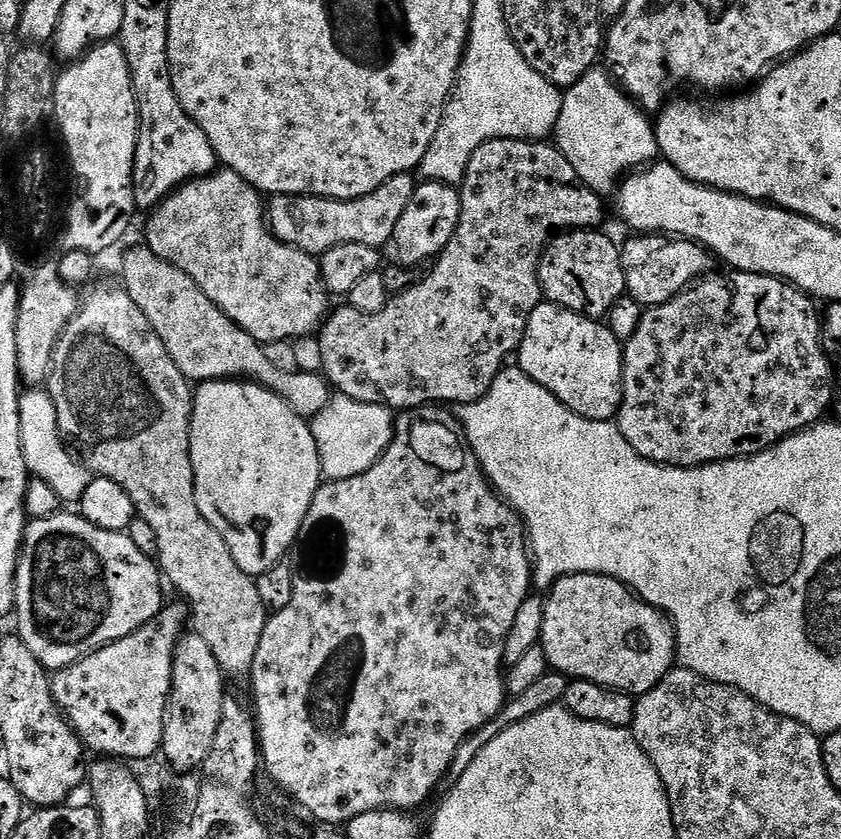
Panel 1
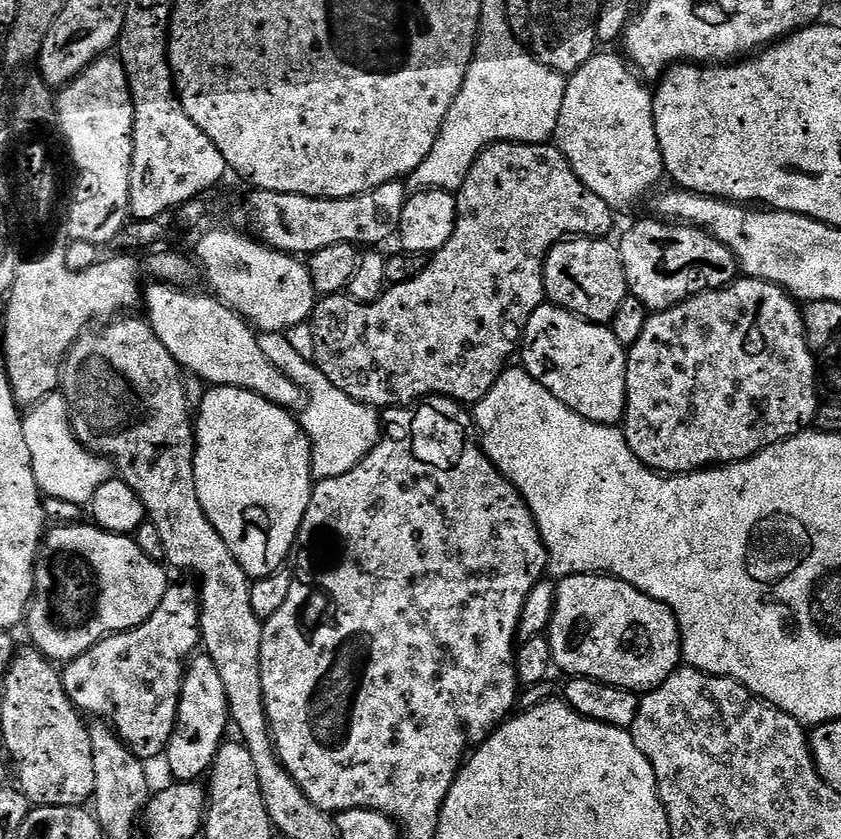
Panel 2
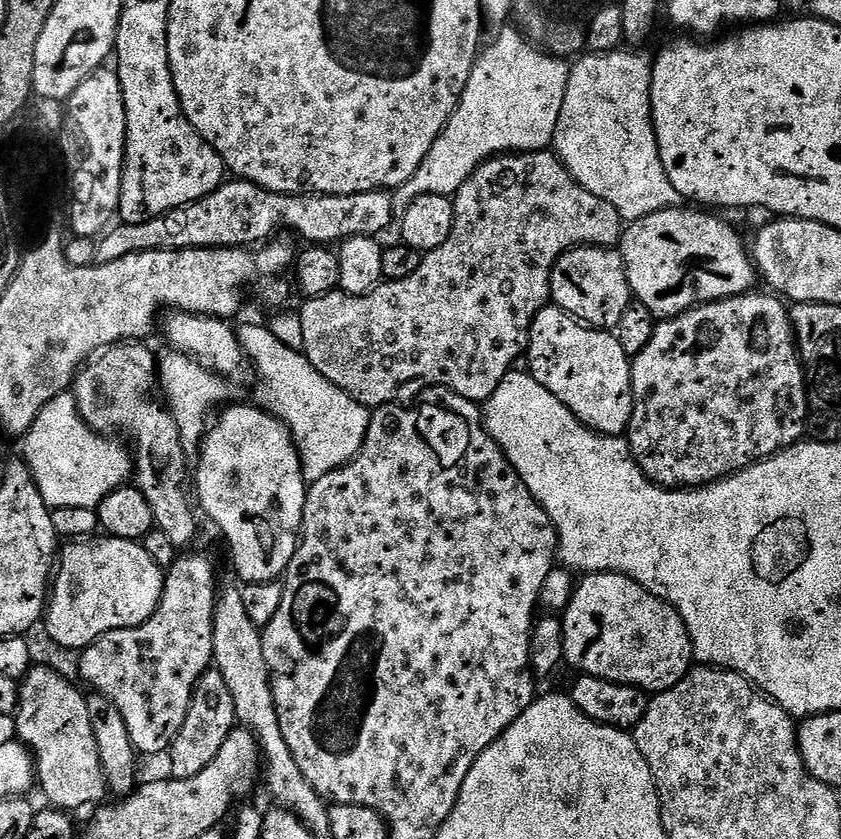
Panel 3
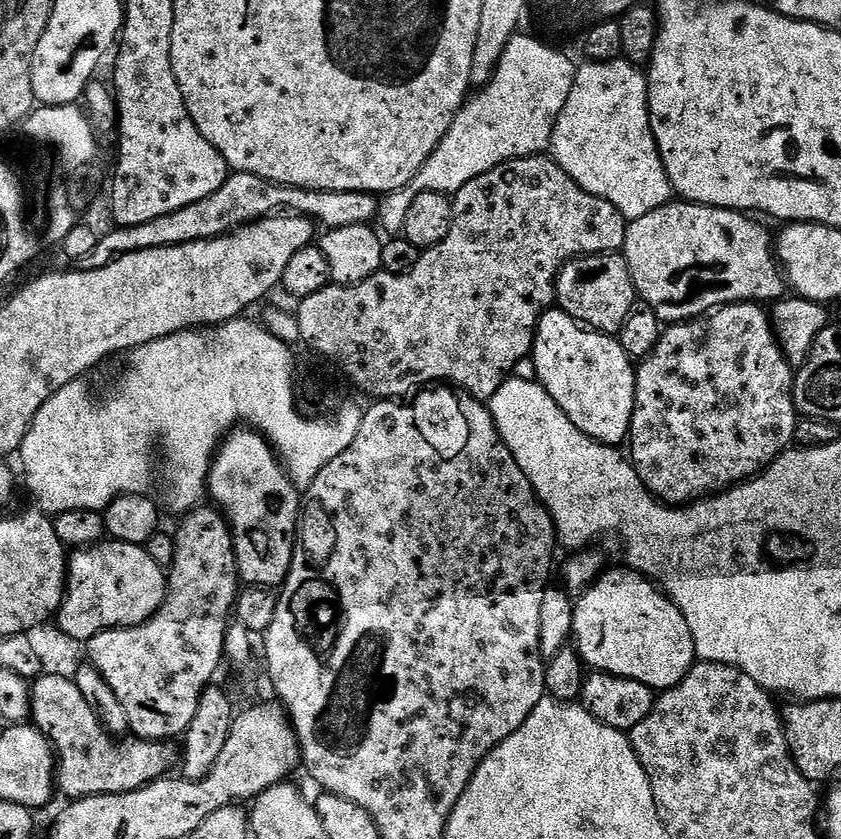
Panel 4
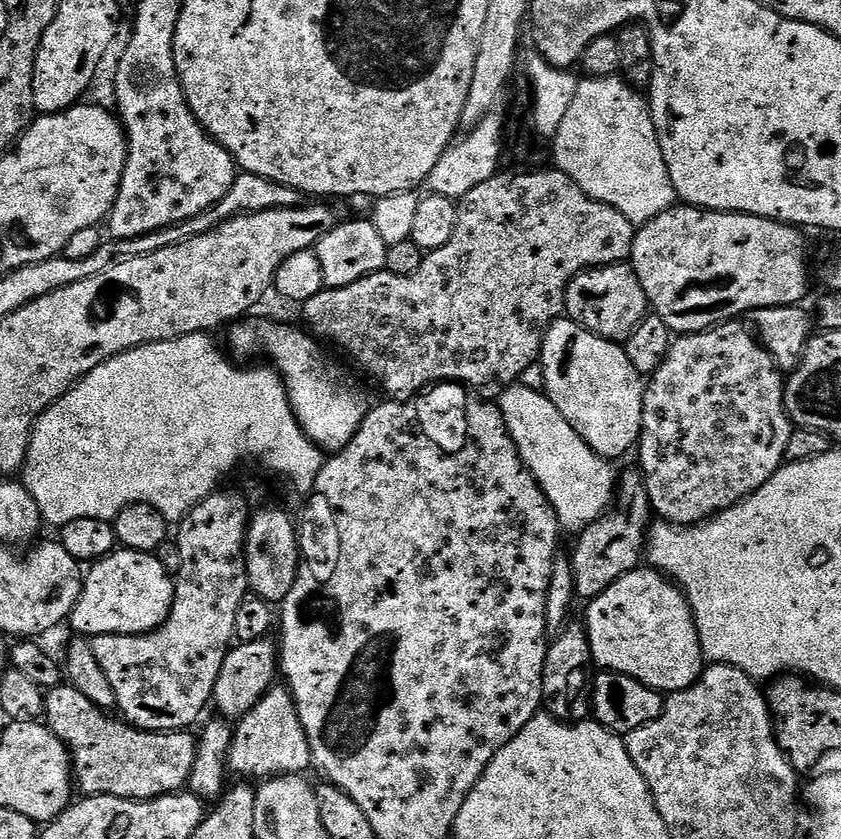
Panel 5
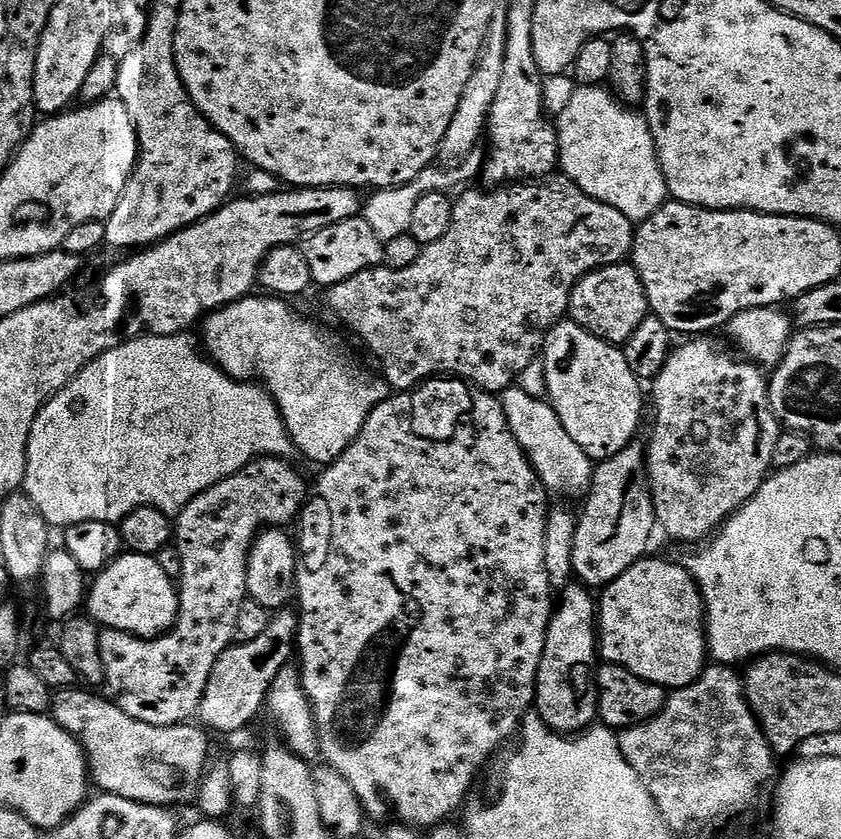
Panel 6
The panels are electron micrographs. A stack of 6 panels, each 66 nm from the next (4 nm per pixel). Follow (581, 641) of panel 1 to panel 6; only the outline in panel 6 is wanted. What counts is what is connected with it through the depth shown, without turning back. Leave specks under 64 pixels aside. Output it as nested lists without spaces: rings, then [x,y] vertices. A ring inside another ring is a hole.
[[[645,558],[630,566],[598,596],[598,652],[607,663],[617,664],[665,690],[685,688],[699,680],[710,660],[704,618],[704,599],[696,580],[683,563]]]

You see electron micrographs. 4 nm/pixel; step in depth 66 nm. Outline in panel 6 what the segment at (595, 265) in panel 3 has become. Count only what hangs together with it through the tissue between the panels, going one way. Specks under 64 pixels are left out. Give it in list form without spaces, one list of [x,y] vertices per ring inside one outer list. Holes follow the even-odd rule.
[[[631,263],[611,264],[596,272],[587,272],[575,287],[568,303],[568,316],[571,323],[585,328],[590,334],[605,340],[607,344],[623,346],[642,326],[642,322],[650,314],[646,290],[642,286],[642,278]]]

